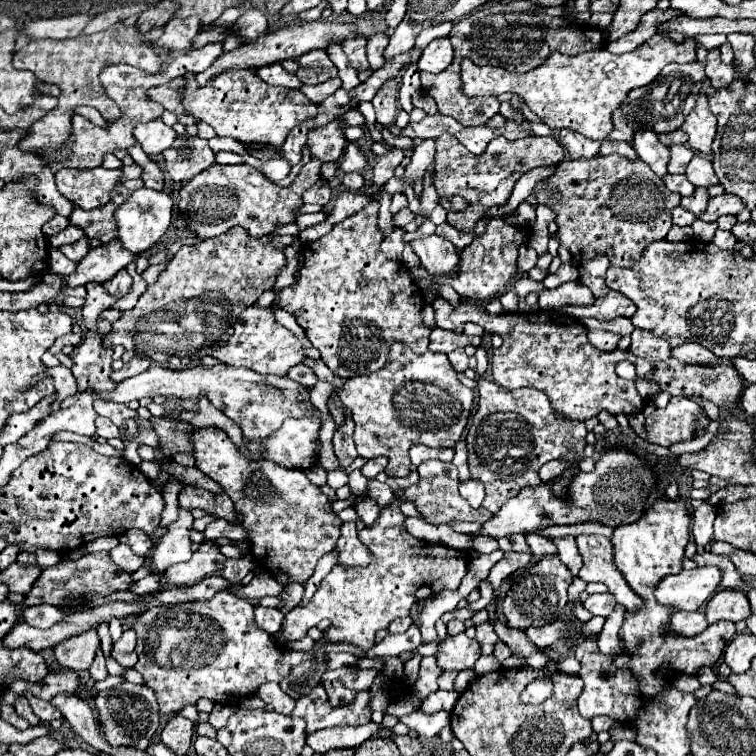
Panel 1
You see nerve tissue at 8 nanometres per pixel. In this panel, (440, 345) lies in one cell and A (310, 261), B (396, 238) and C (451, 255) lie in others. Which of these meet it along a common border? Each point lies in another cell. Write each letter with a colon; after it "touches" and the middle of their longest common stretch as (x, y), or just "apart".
A: touches (429, 339)
B: apart
C: apart

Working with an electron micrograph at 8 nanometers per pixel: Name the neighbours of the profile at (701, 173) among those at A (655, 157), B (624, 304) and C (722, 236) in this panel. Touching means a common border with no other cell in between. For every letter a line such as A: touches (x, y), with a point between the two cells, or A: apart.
A: apart
B: apart
C: apart

